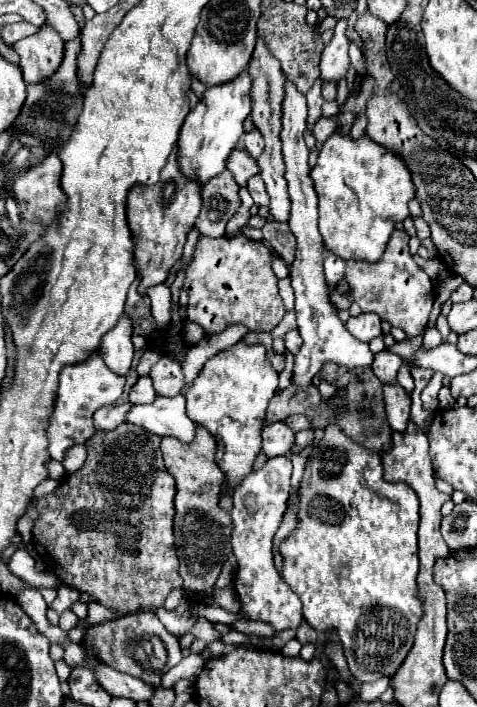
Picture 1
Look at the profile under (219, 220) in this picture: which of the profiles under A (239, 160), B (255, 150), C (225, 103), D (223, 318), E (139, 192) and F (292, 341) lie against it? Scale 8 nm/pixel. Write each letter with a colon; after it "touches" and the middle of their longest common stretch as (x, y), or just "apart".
A: touches (233, 176)
B: apart
C: touches (214, 176)
D: touches (212, 236)
E: touches (201, 206)
F: apart

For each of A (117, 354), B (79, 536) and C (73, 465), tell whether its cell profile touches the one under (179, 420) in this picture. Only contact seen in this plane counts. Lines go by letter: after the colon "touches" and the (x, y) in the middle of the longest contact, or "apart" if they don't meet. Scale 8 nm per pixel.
A: apart
B: touches (143, 428)
C: apart

